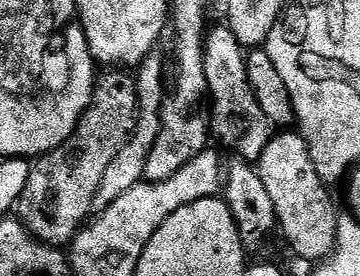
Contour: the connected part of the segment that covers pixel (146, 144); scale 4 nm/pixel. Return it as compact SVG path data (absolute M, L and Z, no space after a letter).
M158 54L147 56L141 64L137 65L136 79L138 81L136 130L128 138L128 142L124 142L120 154L116 154L116 159L108 166L103 180L100 181L100 190L96 190L96 198L94 199L95 213L103 212L108 206L112 206L112 202L116 202L116 198L120 198L120 194L128 194L128 190L132 190L132 186L143 183L148 154L152 150L152 146L156 146L156 138L160 134L162 103L168 87L168 71L166 72Z

